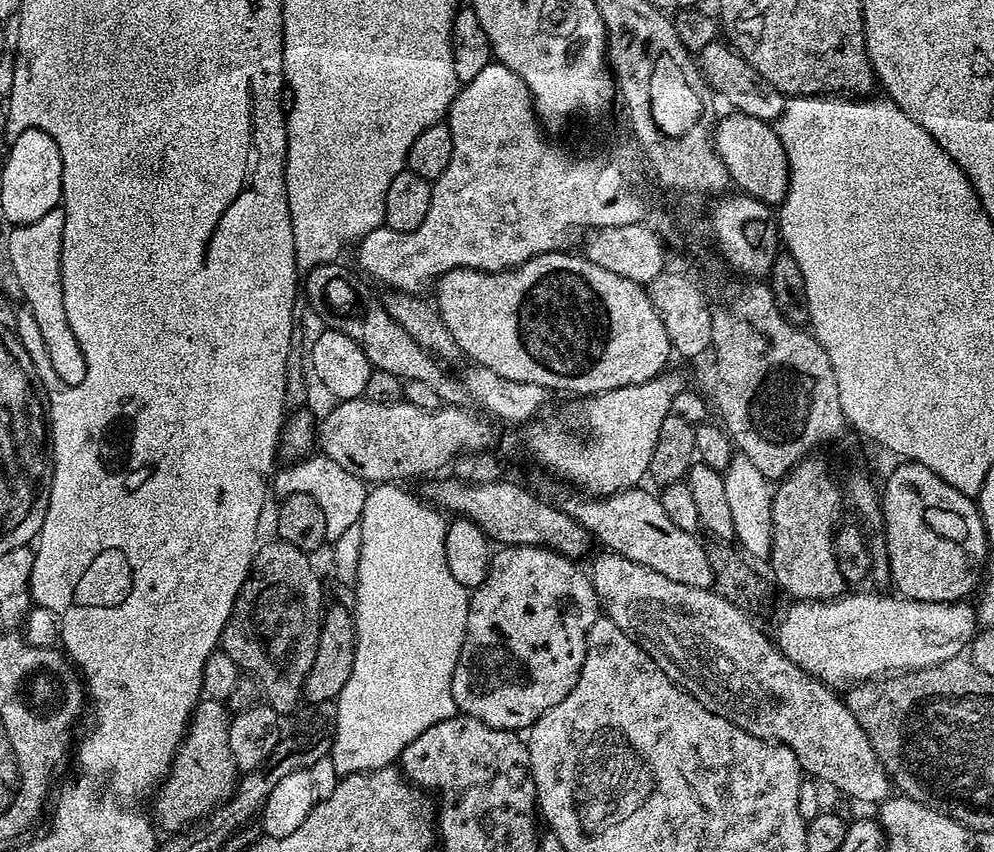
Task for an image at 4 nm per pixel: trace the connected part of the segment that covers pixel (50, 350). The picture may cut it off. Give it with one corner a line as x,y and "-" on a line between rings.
56,207
36,222
13,227
10,234
10,262
14,262
14,274
18,274
18,286
22,300
32,311
32,320
40,331
38,337
42,351
50,358
54,374
66,386
78,386
86,378
86,358
70,322
66,319
66,302
62,302
62,230
64,209

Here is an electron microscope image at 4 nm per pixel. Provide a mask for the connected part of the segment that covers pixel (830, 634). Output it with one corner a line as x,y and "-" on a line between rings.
856,592
853,596
841,594
835,600
802,600
789,603
789,608
780,616
780,625
776,628
774,643
780,649
780,653
799,666
802,671
809,672
814,679
822,680
833,689
840,690
845,686
851,686
857,682
863,682
873,678
883,677
885,674
895,673
897,670
915,670
918,668
929,668
935,664
941,664
947,660
955,660
961,655
960,652
969,647
973,637
978,632
977,609
968,602
957,602
954,604
943,604
942,602
922,602
921,600
909,600
907,598
897,598
892,596
875,596
872,592

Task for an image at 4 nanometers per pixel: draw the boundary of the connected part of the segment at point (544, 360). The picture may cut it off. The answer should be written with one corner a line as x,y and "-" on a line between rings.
568,250
547,252
522,262
516,268
507,268
505,272
479,272
473,268
455,268
442,274
434,284
434,307
439,312
442,322
446,322
446,330
454,334
454,342
458,342
461,353
465,357
469,356
472,364
486,366
494,370
494,374
502,374
502,378
542,386
545,390
557,388
560,392
576,392
572,394
580,398
595,396
597,392
606,390
618,390
622,386
634,386
661,375
665,371
664,363
667,362
668,355
673,355
674,349
666,334
666,326
662,326
662,318
658,318
658,310
654,310
647,291
641,285
630,282
630,278
621,278
611,270
605,270
603,266
594,266
594,262
590,262
582,254
571,256
570,253

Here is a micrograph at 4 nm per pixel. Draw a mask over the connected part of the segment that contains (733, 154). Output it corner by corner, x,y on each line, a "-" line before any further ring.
735,110
729,113
715,121
714,141
731,183
740,187
737,189
741,193
761,200
763,204
778,206
788,192
788,159
775,127
767,120
750,118

